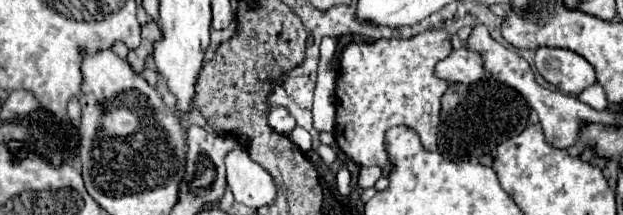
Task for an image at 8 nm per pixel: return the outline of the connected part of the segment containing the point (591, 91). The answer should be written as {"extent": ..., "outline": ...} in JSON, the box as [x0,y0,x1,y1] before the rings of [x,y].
{"extent":[578,85,604,109],"outline":[[[592,85],[588,89],[584,89],[580,95],[578,95],[580,101],[584,101],[586,105],[594,107],[594,109],[604,109],[604,89],[600,85]]]}

